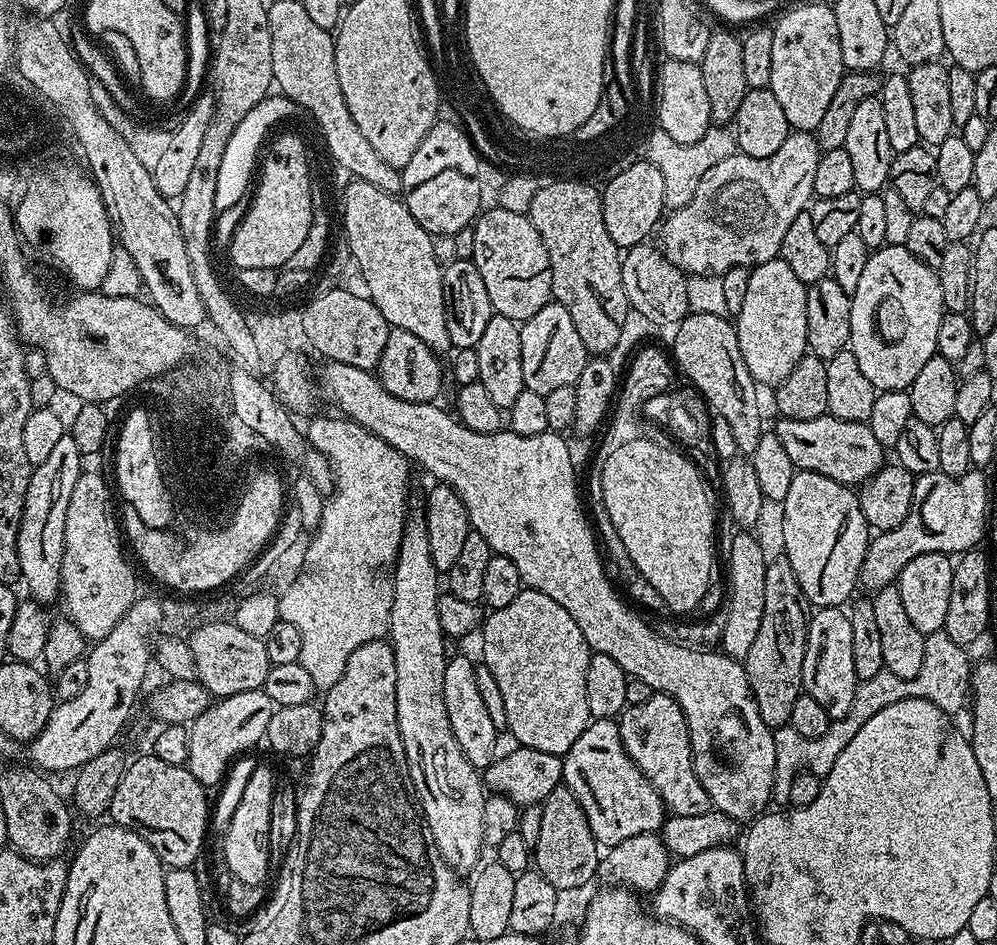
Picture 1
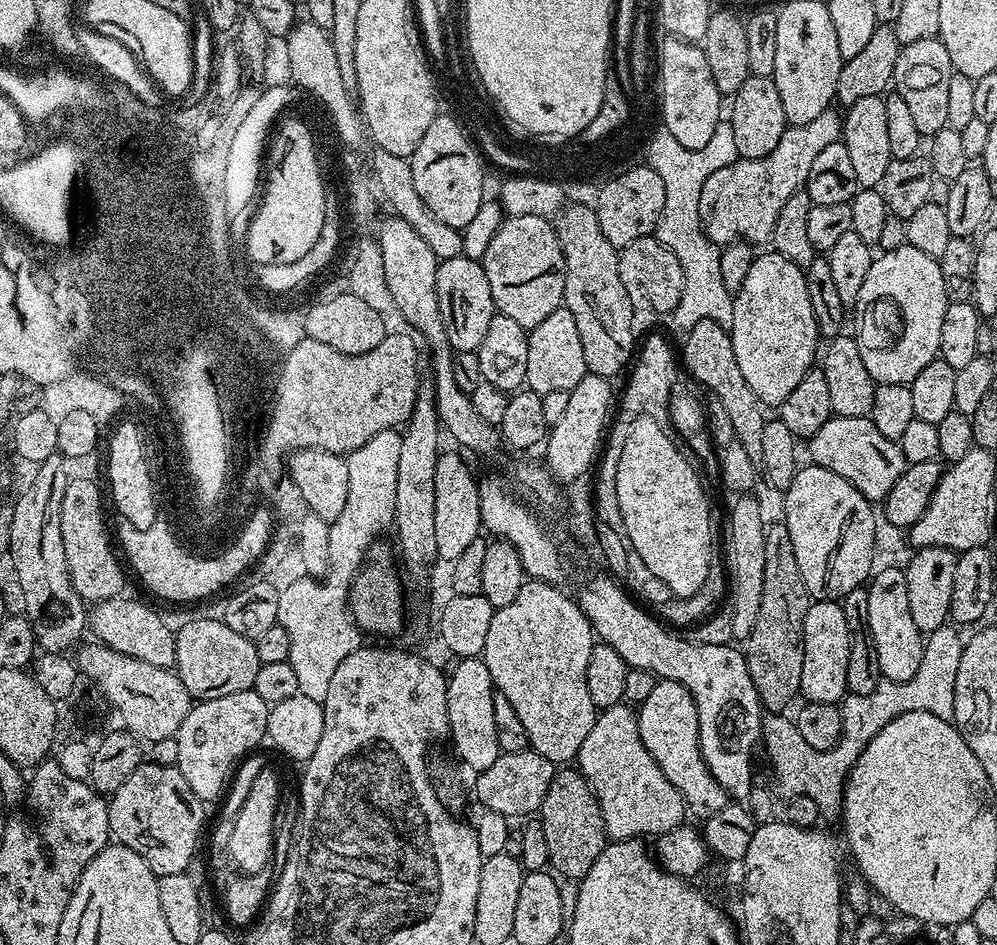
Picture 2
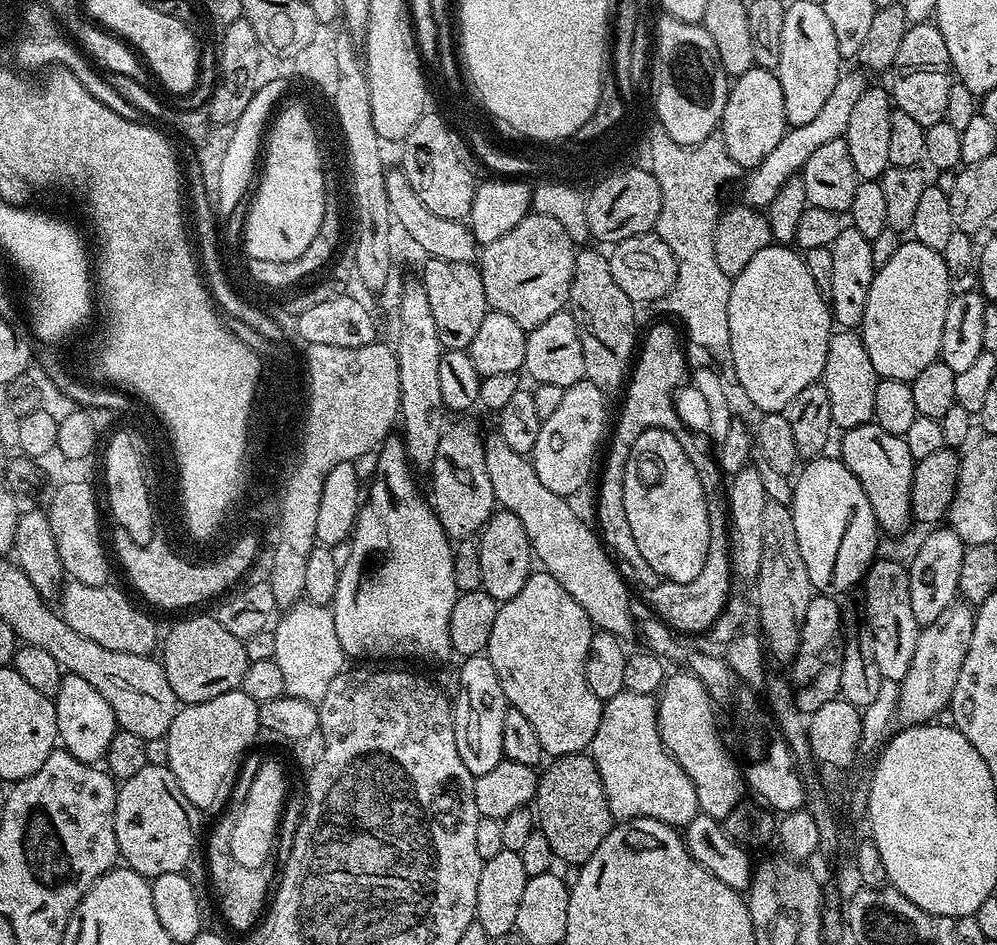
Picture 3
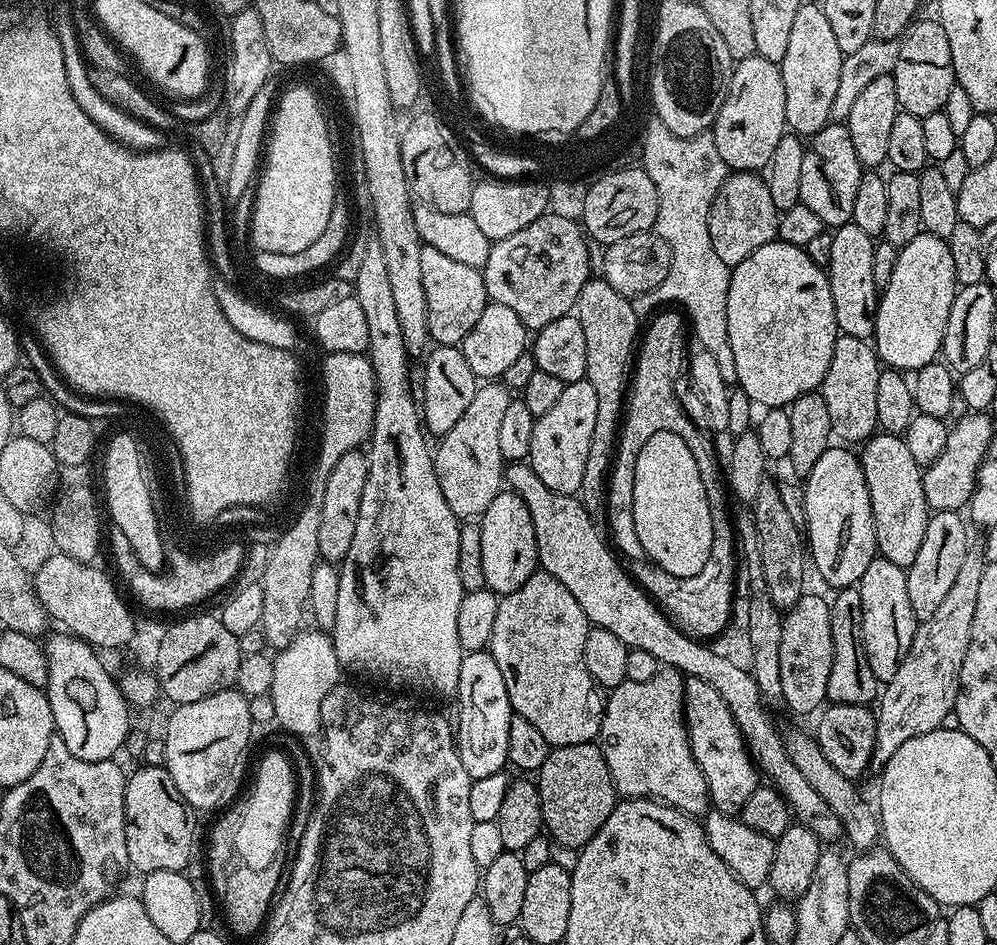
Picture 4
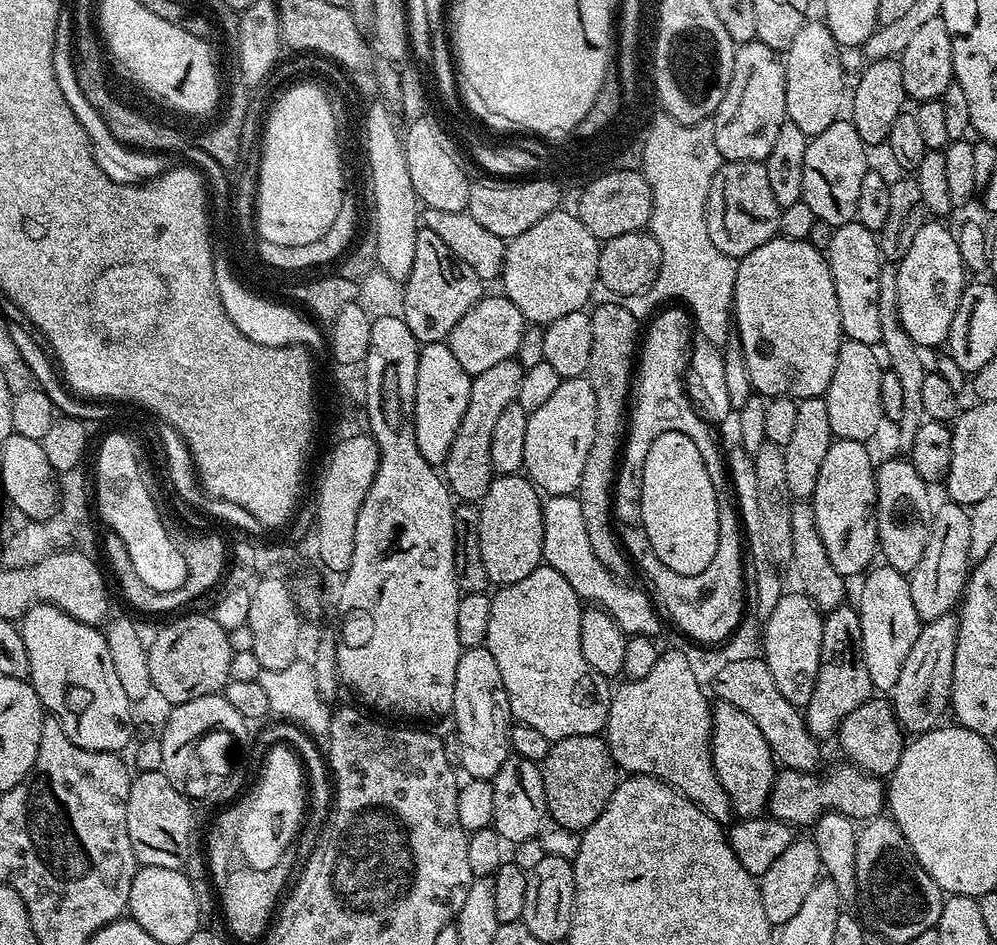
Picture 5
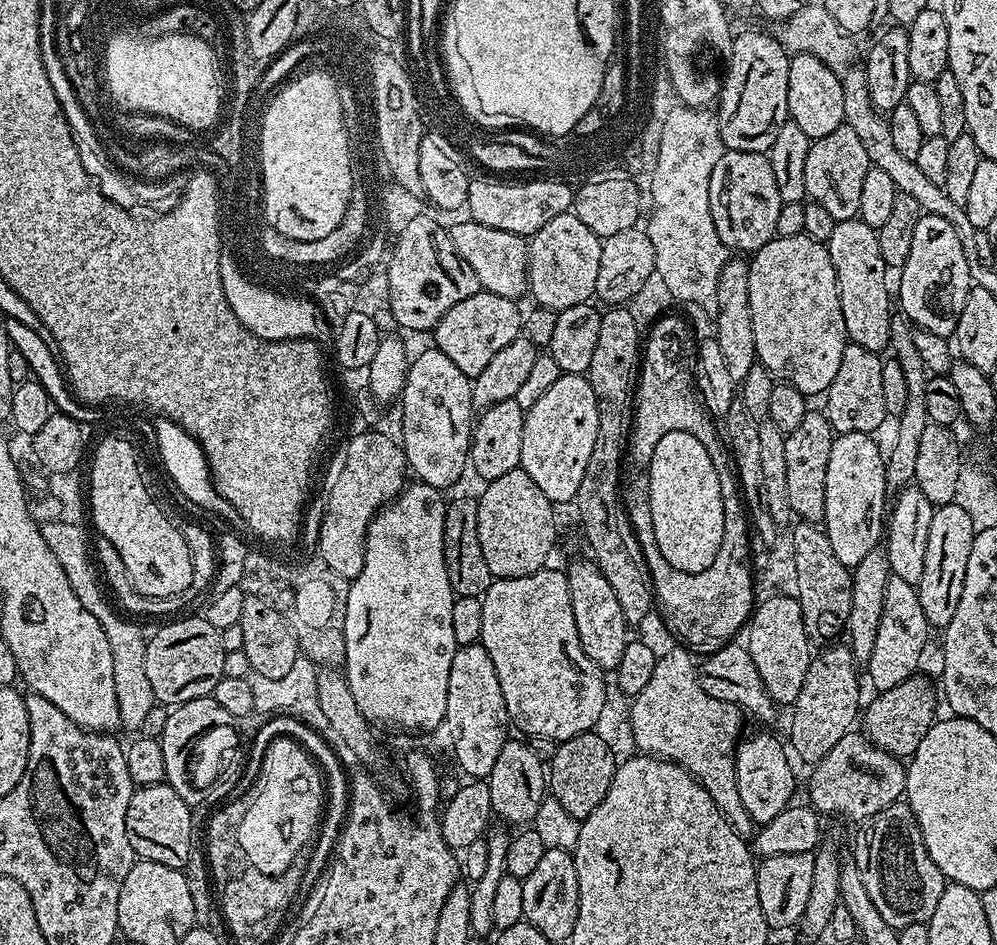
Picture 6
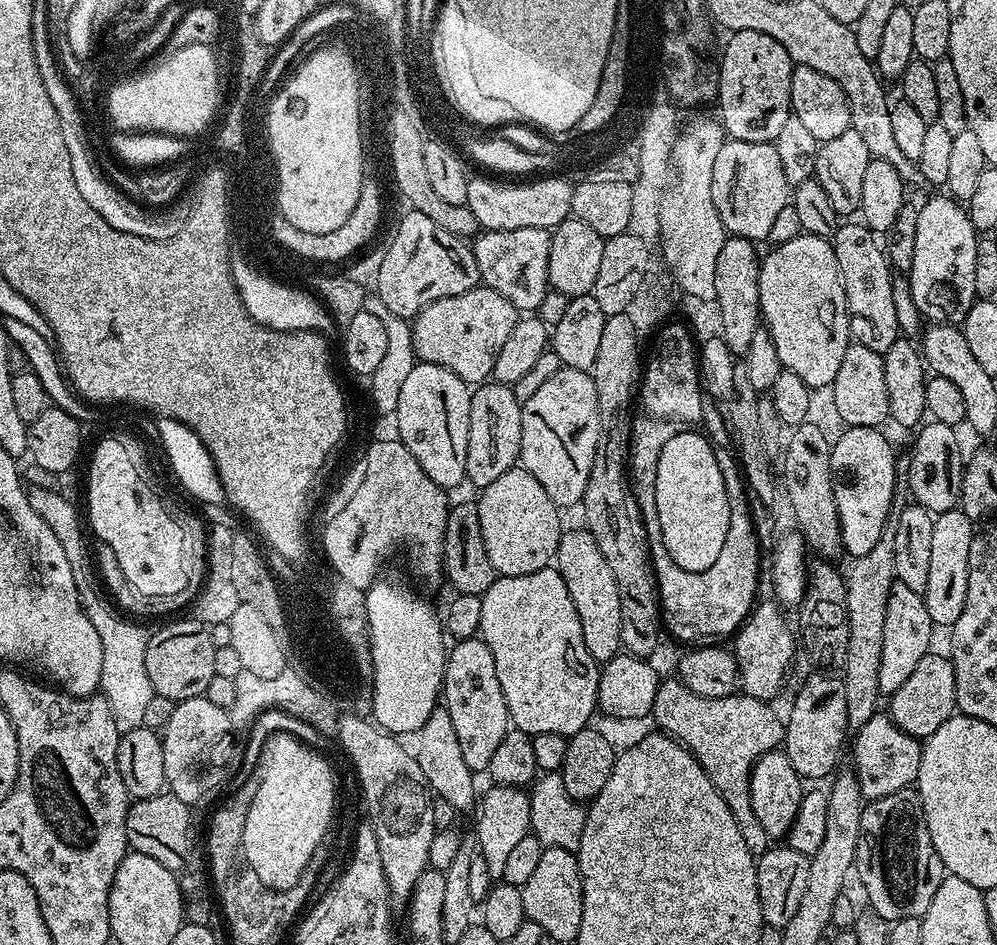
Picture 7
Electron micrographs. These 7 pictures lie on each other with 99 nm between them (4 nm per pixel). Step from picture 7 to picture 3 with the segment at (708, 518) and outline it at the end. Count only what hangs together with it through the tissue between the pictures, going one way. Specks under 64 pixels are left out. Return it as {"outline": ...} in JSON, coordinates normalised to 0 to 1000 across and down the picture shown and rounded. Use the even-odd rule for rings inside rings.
{"outline":[[[650,454],[646,459],[641,460],[632,478],[631,488],[628,489],[626,526],[628,527],[628,552],[632,552],[632,562],[636,567],[636,574],[640,578],[641,592],[645,596],[650,596],[662,608],[660,611],[665,612],[667,615],[676,617],[696,616],[704,605],[704,601],[708,598],[711,589],[709,579],[712,576],[712,552],[709,551],[708,527],[705,526],[704,513],[700,510],[699,498],[696,497],[695,490],[692,489],[691,485],[688,485],[688,479],[684,476],[683,469],[680,468],[680,463],[676,459],[670,458],[666,454]]]}

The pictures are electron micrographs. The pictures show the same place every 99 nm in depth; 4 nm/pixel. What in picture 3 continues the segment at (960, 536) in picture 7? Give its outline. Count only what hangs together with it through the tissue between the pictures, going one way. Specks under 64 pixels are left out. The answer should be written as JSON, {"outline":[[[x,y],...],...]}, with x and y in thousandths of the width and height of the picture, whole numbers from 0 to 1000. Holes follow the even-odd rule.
{"outline":[[[939,557],[923,576],[923,581],[915,588],[915,597],[910,598],[913,616],[913,646],[917,646],[919,659],[926,662],[937,658],[950,642],[960,634],[963,621],[961,607],[965,603],[965,586],[968,576],[961,569],[956,559]]]}

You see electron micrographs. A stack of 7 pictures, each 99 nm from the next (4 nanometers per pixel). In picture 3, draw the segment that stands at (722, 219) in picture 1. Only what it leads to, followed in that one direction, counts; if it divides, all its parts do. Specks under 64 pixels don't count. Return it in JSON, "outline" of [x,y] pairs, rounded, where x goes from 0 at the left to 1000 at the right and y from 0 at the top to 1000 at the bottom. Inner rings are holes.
{"outline":[[[848,75],[844,78],[841,87],[837,87],[837,96],[828,103],[828,109],[823,113],[822,120],[812,129],[808,129],[808,133],[791,134],[790,139],[786,141],[784,150],[780,150],[780,154],[776,154],[776,160],[760,177],[749,183],[750,192],[748,192],[749,186],[745,192],[745,195],[747,194],[747,213],[745,212],[747,217],[758,222],[769,221],[770,216],[776,214],[776,205],[780,205],[780,201],[784,201],[784,197],[788,197],[792,187],[799,185],[805,179],[808,167],[812,167],[812,163],[816,163],[816,159],[820,159],[820,154],[846,146],[849,142],[849,132],[853,129],[853,121],[861,109],[861,104],[865,104],[867,96],[873,92],[872,86],[867,86],[866,78],[868,79],[868,77],[863,76]]]}

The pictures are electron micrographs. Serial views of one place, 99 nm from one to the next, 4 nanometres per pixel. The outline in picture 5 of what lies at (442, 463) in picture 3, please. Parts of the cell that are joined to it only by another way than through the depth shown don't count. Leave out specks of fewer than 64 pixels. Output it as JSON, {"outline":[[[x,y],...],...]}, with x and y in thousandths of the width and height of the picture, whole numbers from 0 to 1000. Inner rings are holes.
{"outline":[[[515,379],[498,383],[496,387],[491,387],[491,392],[483,392],[483,396],[473,399],[471,425],[467,430],[467,438],[463,438],[463,451],[459,451],[459,459],[455,459],[451,480],[443,492],[447,511],[458,530],[480,531],[484,529],[495,506],[491,489],[491,462],[495,459],[495,450],[499,447],[504,434],[518,426],[520,413],[524,408],[526,392],[527,389]]]}

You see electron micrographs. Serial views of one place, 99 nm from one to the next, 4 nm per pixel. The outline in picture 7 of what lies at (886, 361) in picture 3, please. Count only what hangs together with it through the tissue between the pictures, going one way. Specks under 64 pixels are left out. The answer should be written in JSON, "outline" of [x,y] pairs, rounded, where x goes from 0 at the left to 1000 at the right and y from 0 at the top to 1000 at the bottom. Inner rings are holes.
{"outline":[[[935,207],[928,216],[922,217],[921,248],[917,248],[917,277],[909,293],[917,323],[928,340],[936,344],[963,345],[973,324],[981,316],[977,307],[981,247],[970,223],[960,213],[947,207]]]}

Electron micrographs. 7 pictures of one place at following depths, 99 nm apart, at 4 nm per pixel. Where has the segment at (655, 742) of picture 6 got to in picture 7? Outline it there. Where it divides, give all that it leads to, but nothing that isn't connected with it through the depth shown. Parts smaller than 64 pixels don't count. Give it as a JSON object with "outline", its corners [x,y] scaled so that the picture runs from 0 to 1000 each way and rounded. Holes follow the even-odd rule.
{"outline":[[[680,717],[663,719],[662,729],[656,739],[653,761],[663,776],[686,788],[708,815],[708,823],[716,828],[716,836],[724,840],[724,849],[732,853],[740,878],[748,891],[748,899],[761,908],[769,902],[772,890],[768,878],[760,871],[756,853],[752,853],[752,823],[758,803],[764,798],[781,793],[786,786],[787,763],[768,741],[735,734],[728,739],[704,739],[696,734]]]}

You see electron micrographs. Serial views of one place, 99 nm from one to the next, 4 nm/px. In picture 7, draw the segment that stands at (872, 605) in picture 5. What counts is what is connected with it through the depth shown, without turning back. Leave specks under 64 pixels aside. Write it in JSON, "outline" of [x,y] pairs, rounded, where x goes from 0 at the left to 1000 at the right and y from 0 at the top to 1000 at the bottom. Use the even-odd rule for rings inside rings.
{"outline":[[[900,617],[893,624],[893,637],[889,637],[889,662],[885,674],[885,701],[881,704],[881,726],[884,733],[894,734],[913,717],[917,705],[936,685],[937,661],[929,646],[924,628],[913,624],[913,620]]]}

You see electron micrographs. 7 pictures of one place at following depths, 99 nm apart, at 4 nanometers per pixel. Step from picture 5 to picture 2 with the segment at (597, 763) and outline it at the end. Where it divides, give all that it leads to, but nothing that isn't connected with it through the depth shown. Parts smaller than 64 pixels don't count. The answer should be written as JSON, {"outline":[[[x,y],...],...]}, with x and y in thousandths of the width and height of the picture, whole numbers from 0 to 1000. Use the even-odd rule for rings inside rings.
{"outline":[[[559,812],[552,836],[548,836],[548,844],[544,844],[540,867],[548,883],[548,896],[552,898],[553,922],[568,925],[568,929],[581,933],[592,916],[596,916],[608,892],[602,850],[581,812]]]}

